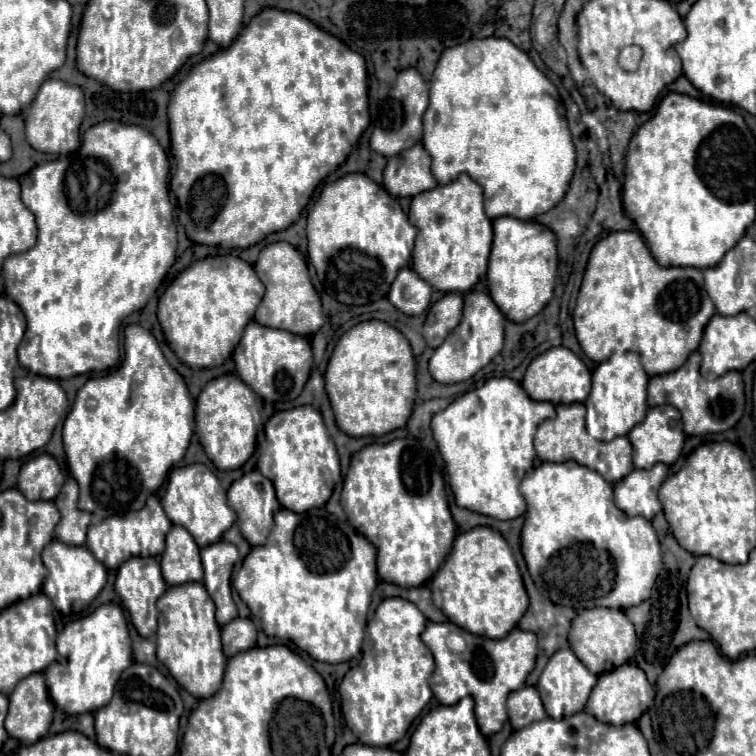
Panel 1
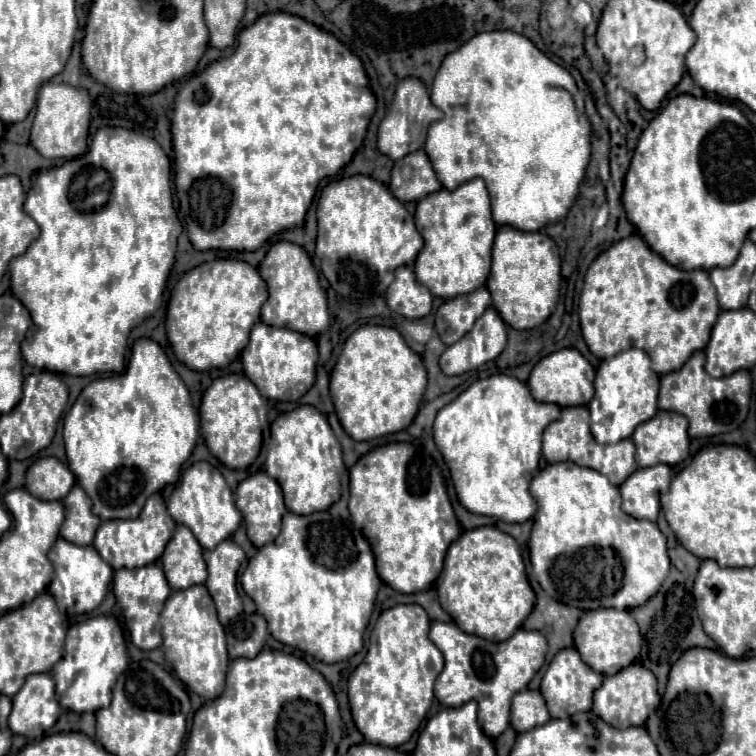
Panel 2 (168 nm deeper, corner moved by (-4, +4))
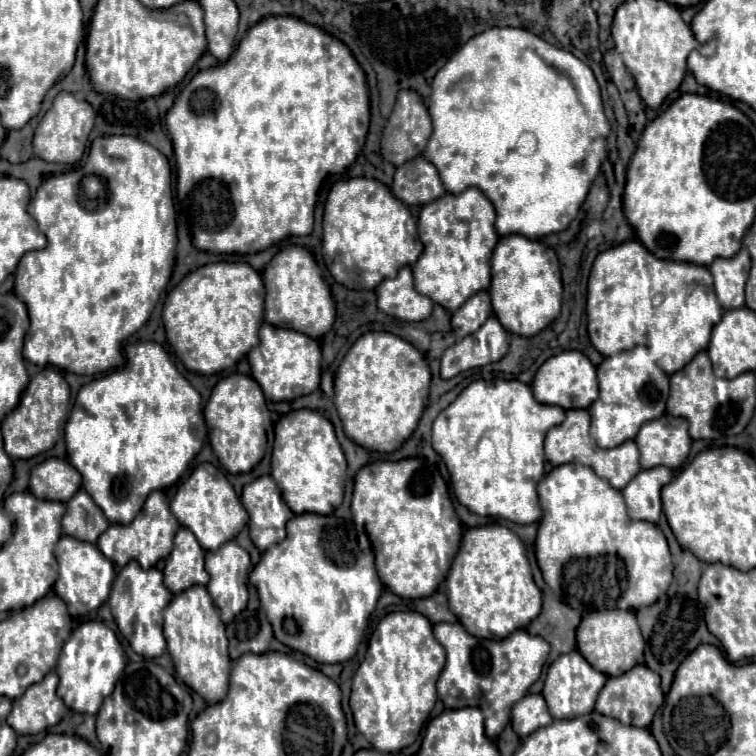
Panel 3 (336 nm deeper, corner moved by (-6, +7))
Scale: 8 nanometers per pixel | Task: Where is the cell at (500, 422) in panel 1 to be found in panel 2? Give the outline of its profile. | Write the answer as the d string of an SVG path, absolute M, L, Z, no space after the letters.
M493 374L485 380L477 380L451 404L443 406L435 418L433 438L435 446L443 454L445 464L449 470L453 470L453 484L459 504L473 514L493 516L511 524L521 524L533 518L537 504L529 494L529 484L539 468L541 434L553 420L559 418L559 414L561 408L557 404L543 404L533 400L527 384L505 374Z

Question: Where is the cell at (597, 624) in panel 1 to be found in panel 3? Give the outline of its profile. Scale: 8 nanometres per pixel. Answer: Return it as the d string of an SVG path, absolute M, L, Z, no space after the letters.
M607 609L605 613L589 613L577 627L577 649L597 671L605 675L621 675L633 665L643 663L645 639L633 611Z

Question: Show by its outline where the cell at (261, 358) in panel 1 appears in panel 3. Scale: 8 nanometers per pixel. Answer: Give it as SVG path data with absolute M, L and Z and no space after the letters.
M263 323L259 329L259 345L247 355L253 379L261 385L263 393L271 401L293 401L301 395L309 395L319 387L321 377L321 347L315 339L297 333L293 329L273 327Z

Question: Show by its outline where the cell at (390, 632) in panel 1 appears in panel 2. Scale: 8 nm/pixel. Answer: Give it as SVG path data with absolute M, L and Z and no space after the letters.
M417 604L385 610L370 636L365 660L349 676L349 706L357 730L369 744L397 748L419 728L433 702L433 684L443 670L443 654L429 640L429 616Z

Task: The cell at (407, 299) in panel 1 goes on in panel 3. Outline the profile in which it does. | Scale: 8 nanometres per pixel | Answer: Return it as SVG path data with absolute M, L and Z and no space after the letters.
M409 267L399 269L397 277L385 279L377 287L377 305L381 311L403 321L423 321L433 311L433 301L415 291Z

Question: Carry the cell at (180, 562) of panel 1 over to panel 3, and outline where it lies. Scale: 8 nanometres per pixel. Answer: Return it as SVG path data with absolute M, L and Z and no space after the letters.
M187 527L175 535L175 547L165 561L165 585L171 593L181 593L191 585L207 585L209 575L203 567L205 551Z

